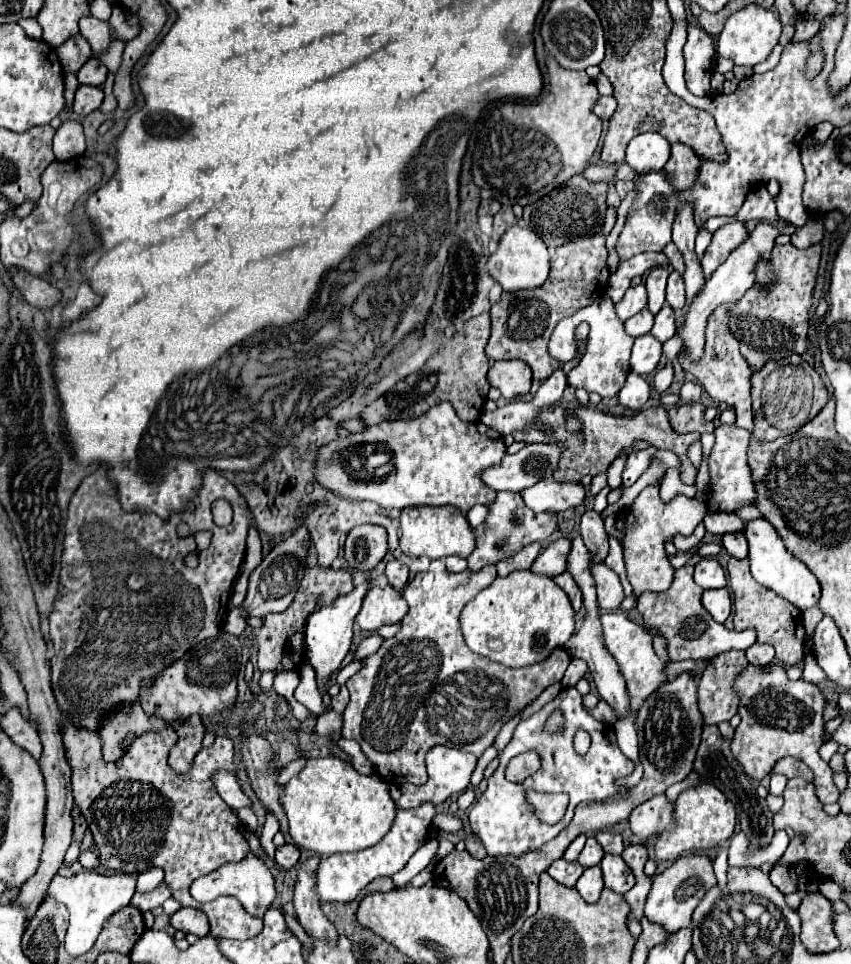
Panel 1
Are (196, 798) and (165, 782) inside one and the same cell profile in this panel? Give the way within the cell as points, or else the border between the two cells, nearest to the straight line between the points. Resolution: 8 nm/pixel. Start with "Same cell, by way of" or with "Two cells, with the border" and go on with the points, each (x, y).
Same cell, by way of (179, 794)

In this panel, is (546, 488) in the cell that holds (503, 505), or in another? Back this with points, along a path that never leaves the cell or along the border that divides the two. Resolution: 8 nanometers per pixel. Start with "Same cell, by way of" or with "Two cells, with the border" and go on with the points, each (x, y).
Two cells, with the border (521, 492), (521, 495), (523, 496), (524, 502), (527, 504), (527, 507), (530, 507), (533, 511), (536, 511), (537, 513), (557, 513)

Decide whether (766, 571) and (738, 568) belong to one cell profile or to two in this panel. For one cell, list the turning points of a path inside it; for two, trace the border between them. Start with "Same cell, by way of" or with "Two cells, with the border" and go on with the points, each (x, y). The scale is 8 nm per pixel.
Two cells, with the border (748, 558), (754, 580), (763, 587), (776, 591), (777, 595), (783, 596), (783, 599), (795, 605), (802, 612)

